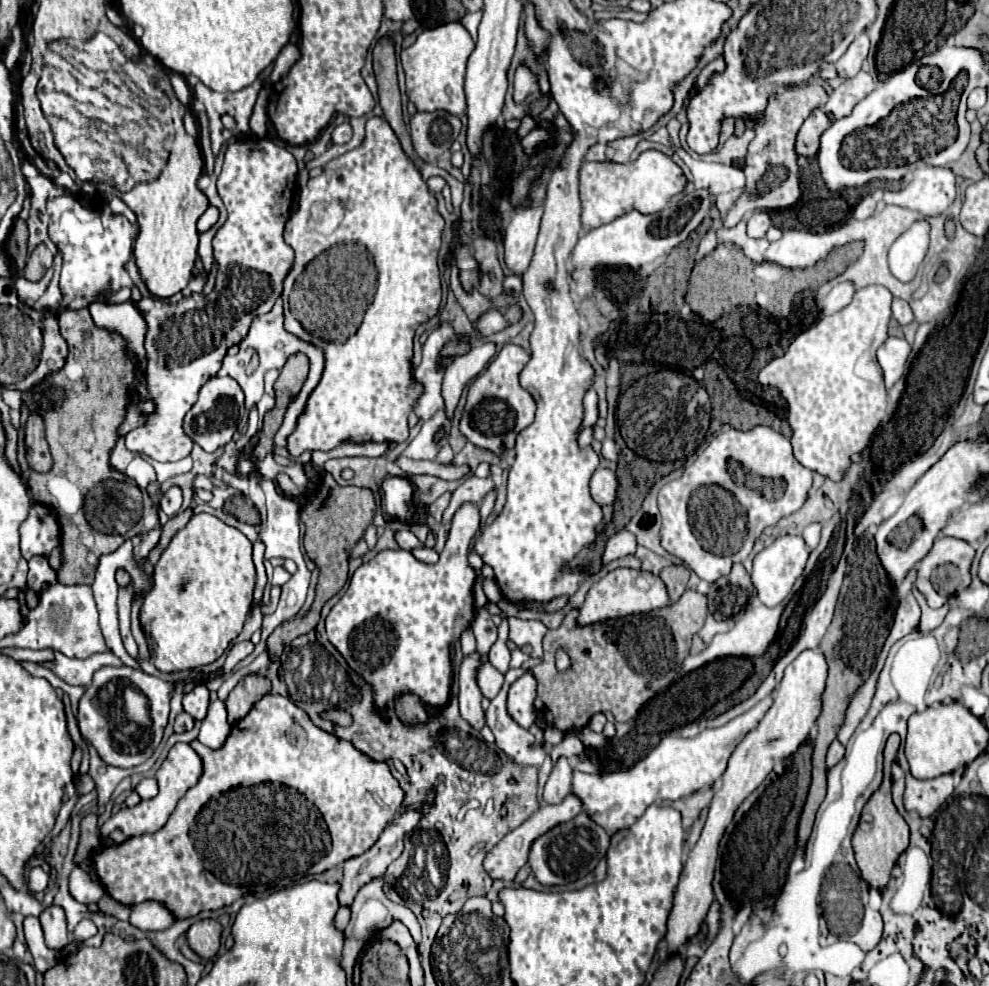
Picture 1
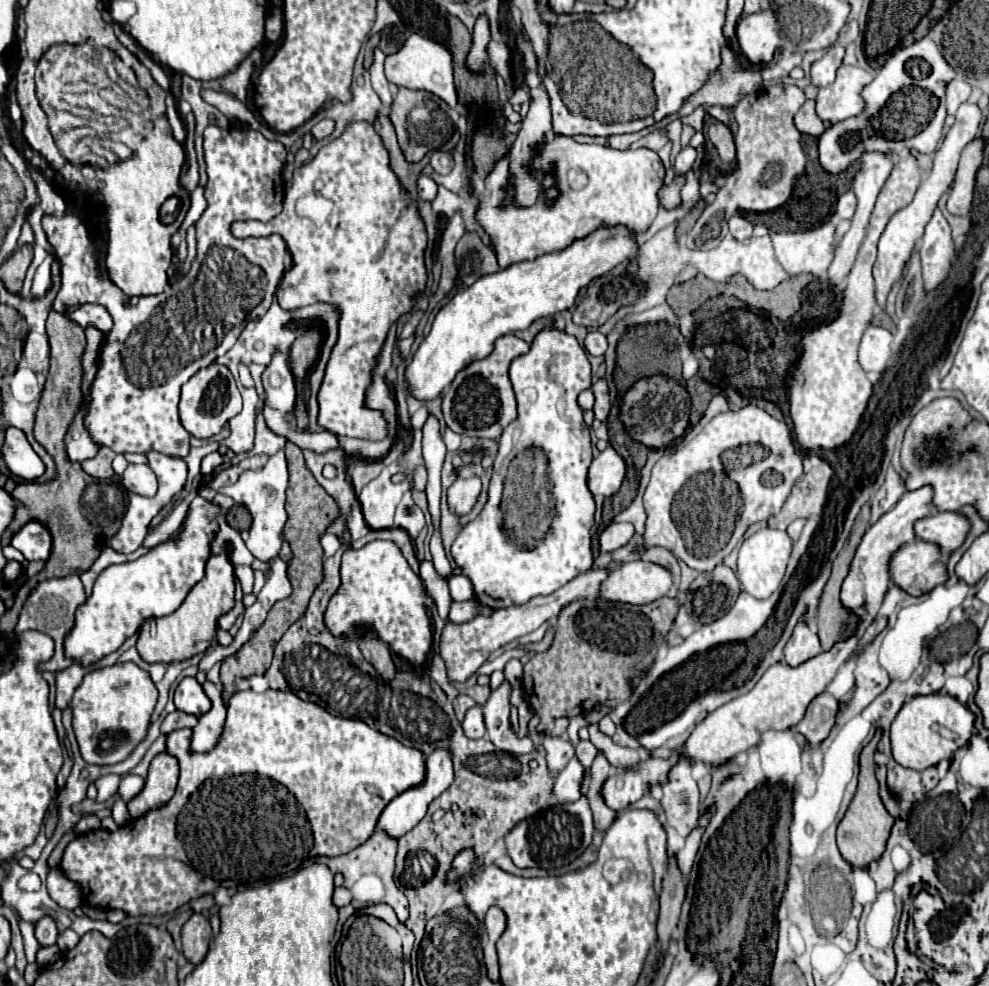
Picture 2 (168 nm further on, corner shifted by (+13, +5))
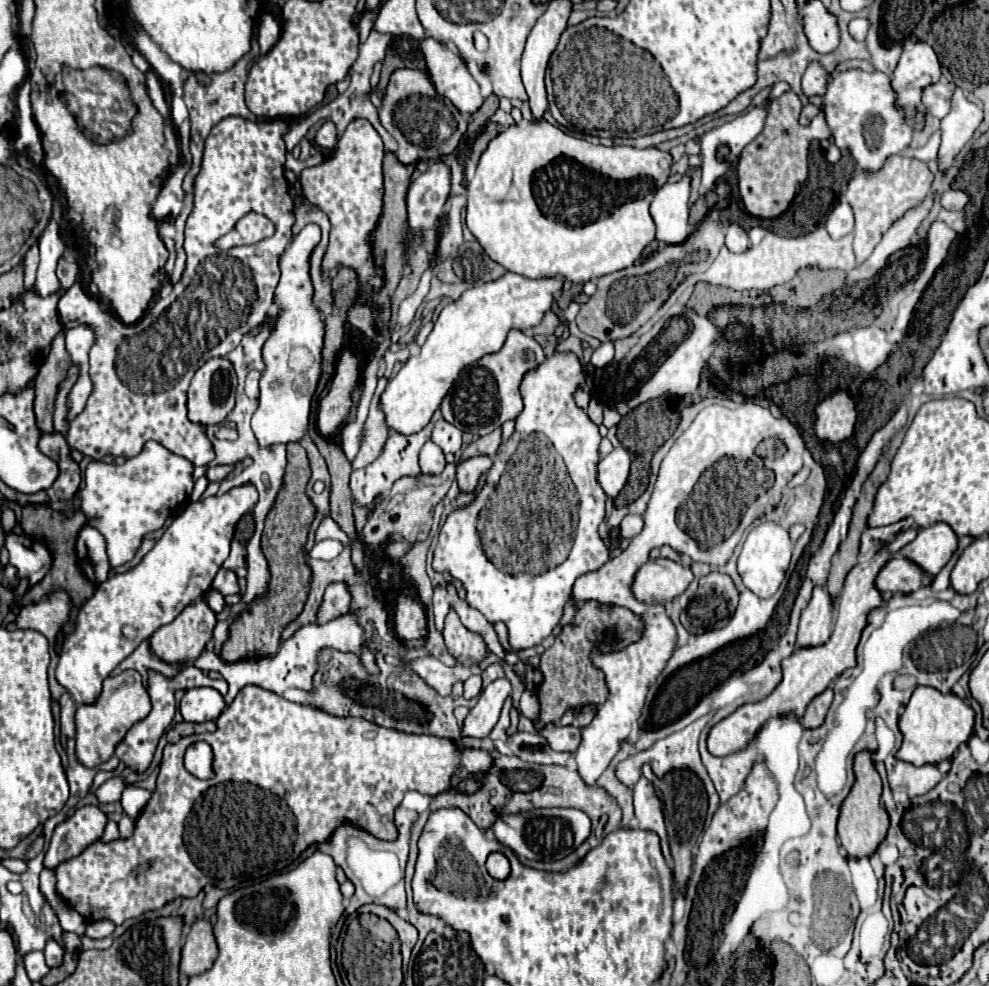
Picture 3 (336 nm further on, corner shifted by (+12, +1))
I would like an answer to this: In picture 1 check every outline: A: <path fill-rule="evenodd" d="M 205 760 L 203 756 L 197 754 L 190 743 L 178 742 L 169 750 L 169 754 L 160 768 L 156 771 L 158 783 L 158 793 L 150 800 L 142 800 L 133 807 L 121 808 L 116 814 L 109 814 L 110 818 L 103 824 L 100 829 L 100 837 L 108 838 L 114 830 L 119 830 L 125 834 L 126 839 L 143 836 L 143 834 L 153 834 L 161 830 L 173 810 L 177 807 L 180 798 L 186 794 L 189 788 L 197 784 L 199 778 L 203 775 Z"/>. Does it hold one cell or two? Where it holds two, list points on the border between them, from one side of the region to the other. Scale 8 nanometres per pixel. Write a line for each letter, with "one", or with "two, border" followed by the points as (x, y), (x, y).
A: one

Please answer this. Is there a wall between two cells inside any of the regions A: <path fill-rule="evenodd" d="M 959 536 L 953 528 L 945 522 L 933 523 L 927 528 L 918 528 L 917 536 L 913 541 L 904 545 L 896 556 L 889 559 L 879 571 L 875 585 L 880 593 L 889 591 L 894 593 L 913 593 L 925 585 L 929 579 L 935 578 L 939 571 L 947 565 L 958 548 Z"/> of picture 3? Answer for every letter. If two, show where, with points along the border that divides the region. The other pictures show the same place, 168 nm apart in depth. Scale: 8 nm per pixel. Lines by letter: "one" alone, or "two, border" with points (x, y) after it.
A: two, border (898, 554), (910, 558), (929, 578)

